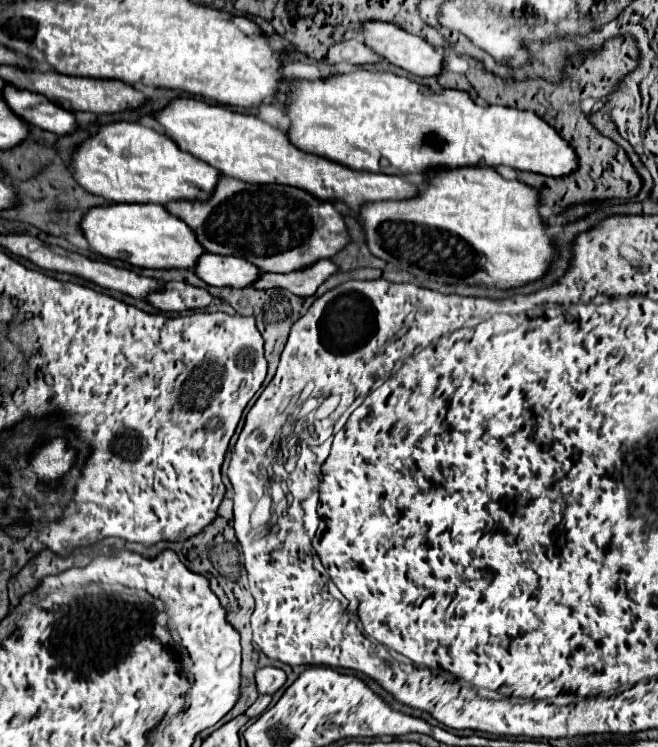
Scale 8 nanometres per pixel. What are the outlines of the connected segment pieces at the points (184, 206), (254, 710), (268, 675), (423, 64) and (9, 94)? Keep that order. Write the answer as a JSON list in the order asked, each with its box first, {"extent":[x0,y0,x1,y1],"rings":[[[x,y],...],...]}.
[{"extent":[167,176,351,274],"rings":[[[223,176],[213,198],[207,202],[171,202],[167,210],[195,230],[207,252],[223,256],[237,254],[257,268],[263,268],[263,272],[287,274],[305,270],[317,260],[333,258],[351,242],[345,220],[333,204],[319,202],[293,186],[247,184]]]},{"extent":[245,696,271,718],"rings":[[[259,696],[259,698],[255,700],[255,704],[251,704],[251,708],[247,708],[245,714],[247,714],[249,718],[257,718],[257,716],[261,716],[261,714],[267,710],[269,702],[271,702],[271,696]]]},{"extent":[255,666,285,694],"rings":[[[273,666],[267,668],[259,668],[255,672],[255,682],[257,682],[257,690],[259,694],[275,694],[283,684],[285,684],[285,672]]]},{"extent":[365,22,443,78],"rings":[[[367,22],[365,24],[365,44],[373,48],[379,56],[389,60],[395,66],[405,68],[407,72],[421,76],[421,78],[439,78],[443,74],[443,52],[433,48],[427,40],[413,36],[409,32],[403,32],[401,28],[395,28],[393,24],[383,24],[383,22]]]},{"extent":[3,84,79,136],"rings":[[[9,84],[9,86],[5,86],[3,96],[5,96],[9,108],[31,126],[49,130],[59,136],[73,134],[79,128],[73,112],[59,108],[57,104],[53,104],[51,100],[47,100],[41,94],[35,94],[29,90],[17,90],[15,86]]]}]

